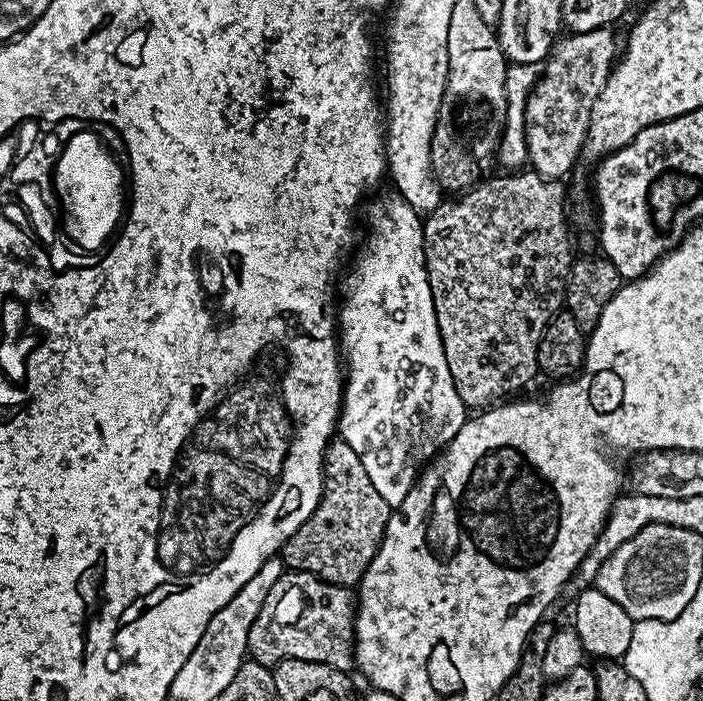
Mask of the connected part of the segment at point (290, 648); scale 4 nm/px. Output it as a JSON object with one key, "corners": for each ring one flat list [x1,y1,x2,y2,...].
{"corners":[[285,571,284,575,270,586,262,610,254,618,248,635,248,656,259,664,275,666,282,660,305,660,322,662,338,670,351,673,354,668,354,637,356,634,356,605,351,591,343,584,330,584,309,572]]}

